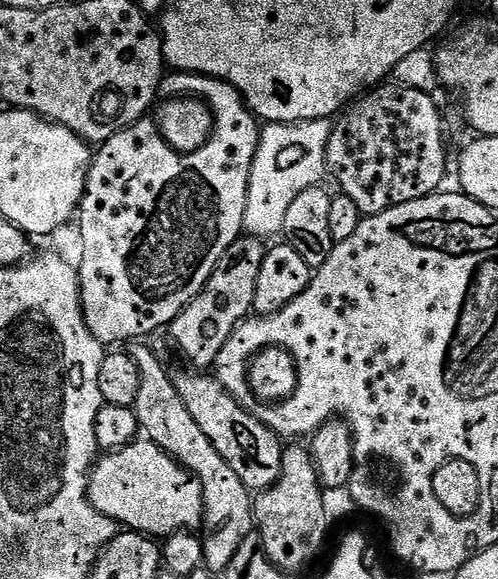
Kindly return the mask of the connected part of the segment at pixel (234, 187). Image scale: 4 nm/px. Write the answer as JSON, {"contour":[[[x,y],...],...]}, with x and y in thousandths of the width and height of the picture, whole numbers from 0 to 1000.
{"contour":[[[333,128],[331,135],[323,138],[323,150],[315,155],[315,169],[317,173],[299,197],[289,199],[255,223],[231,230],[231,237],[223,237],[193,256],[187,287],[181,288],[175,306],[171,339],[163,344],[159,359],[159,380],[163,378],[163,454],[159,453],[163,539],[171,544],[175,568],[183,568],[183,575],[205,596],[251,596],[261,589],[299,582],[291,579],[319,570],[321,565],[323,570],[337,566],[351,546],[412,497],[424,472],[440,458],[448,437],[456,437],[460,425],[486,404],[492,389],[504,285],[512,278],[512,264],[526,228],[516,200],[502,192],[492,173],[464,145],[448,142],[446,136],[428,136],[422,130]]]}

